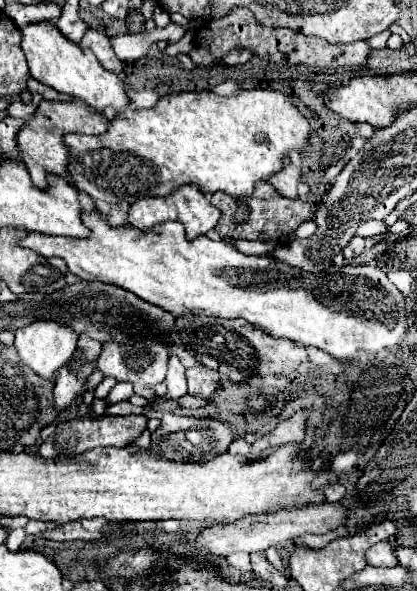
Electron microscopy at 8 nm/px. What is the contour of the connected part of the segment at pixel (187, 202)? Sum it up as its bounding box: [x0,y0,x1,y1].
[128,186,220,240]

